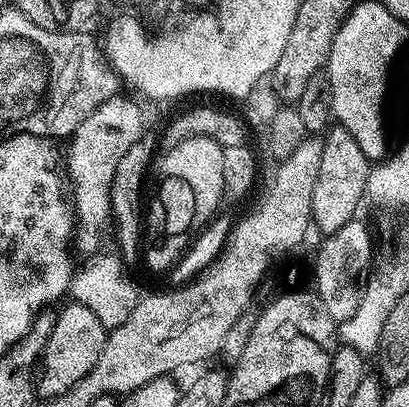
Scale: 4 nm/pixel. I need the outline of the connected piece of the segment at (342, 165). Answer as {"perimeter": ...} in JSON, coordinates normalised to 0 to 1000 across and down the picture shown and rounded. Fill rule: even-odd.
{"perimeter":[[[822,310],[790,337],[787,410],[778,418],[778,447],[768,447],[763,550],[792,580],[836,565],[846,545],[873,528],[880,499],[892,499],[900,467],[905,398],[883,361],[841,314]],[[812,324],[812,327],[809,327]],[[804,332],[804,334],[802,334]]]}

